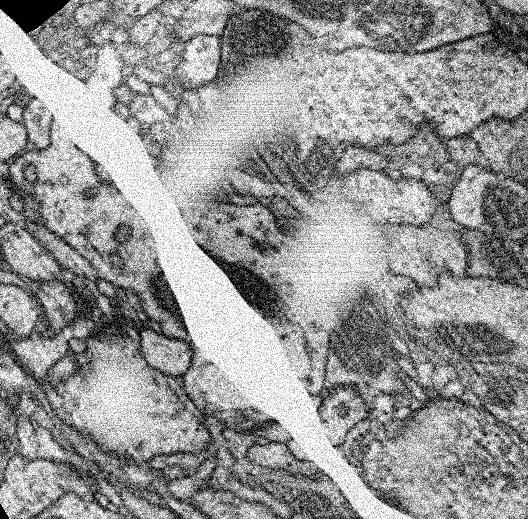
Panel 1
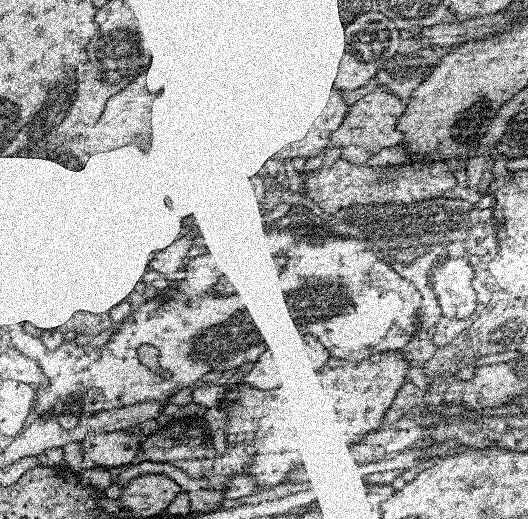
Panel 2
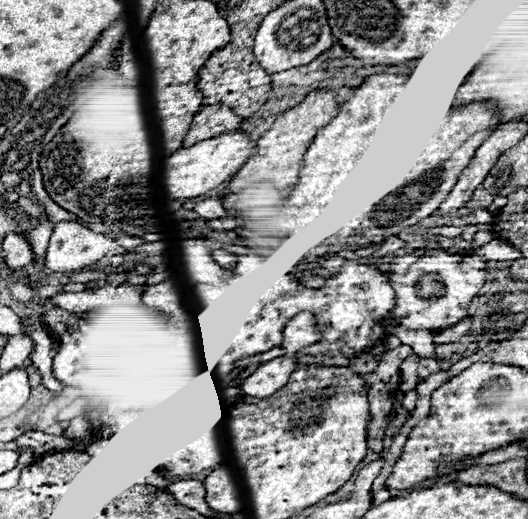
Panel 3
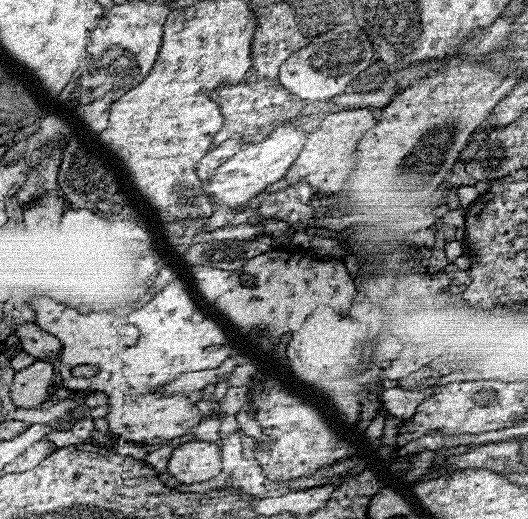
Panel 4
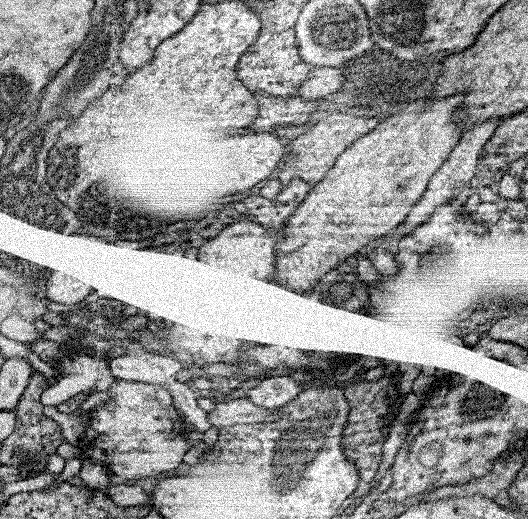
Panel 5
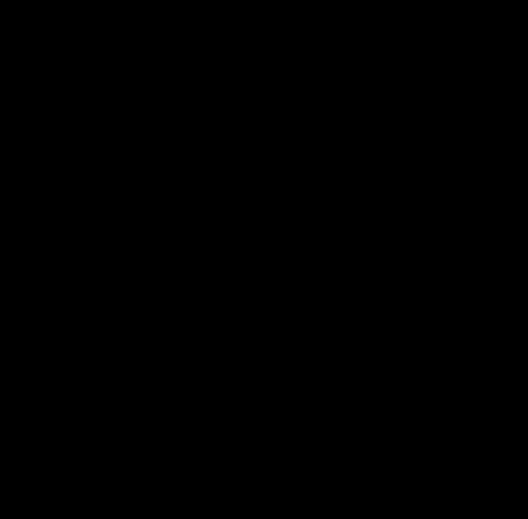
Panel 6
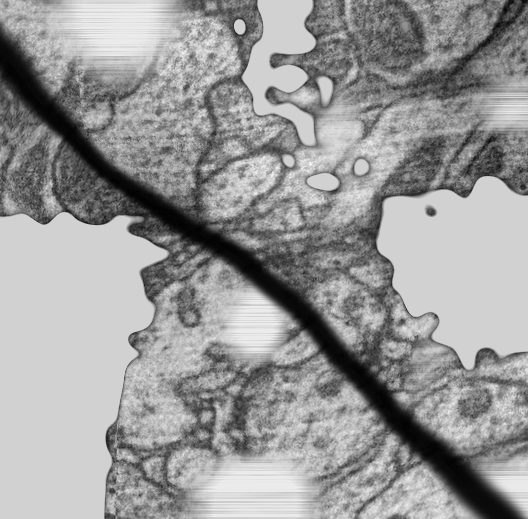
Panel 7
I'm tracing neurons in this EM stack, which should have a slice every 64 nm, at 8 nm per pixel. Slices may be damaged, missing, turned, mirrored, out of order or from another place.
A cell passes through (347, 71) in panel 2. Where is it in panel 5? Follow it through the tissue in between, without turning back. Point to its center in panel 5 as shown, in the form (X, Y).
(332, 30)

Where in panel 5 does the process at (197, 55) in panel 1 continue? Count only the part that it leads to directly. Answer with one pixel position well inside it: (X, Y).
(67, 286)

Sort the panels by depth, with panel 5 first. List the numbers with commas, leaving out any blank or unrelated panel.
5, 3, 7, 4, 1, 2

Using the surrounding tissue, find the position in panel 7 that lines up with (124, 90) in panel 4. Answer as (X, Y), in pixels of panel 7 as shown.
(122, 95)

